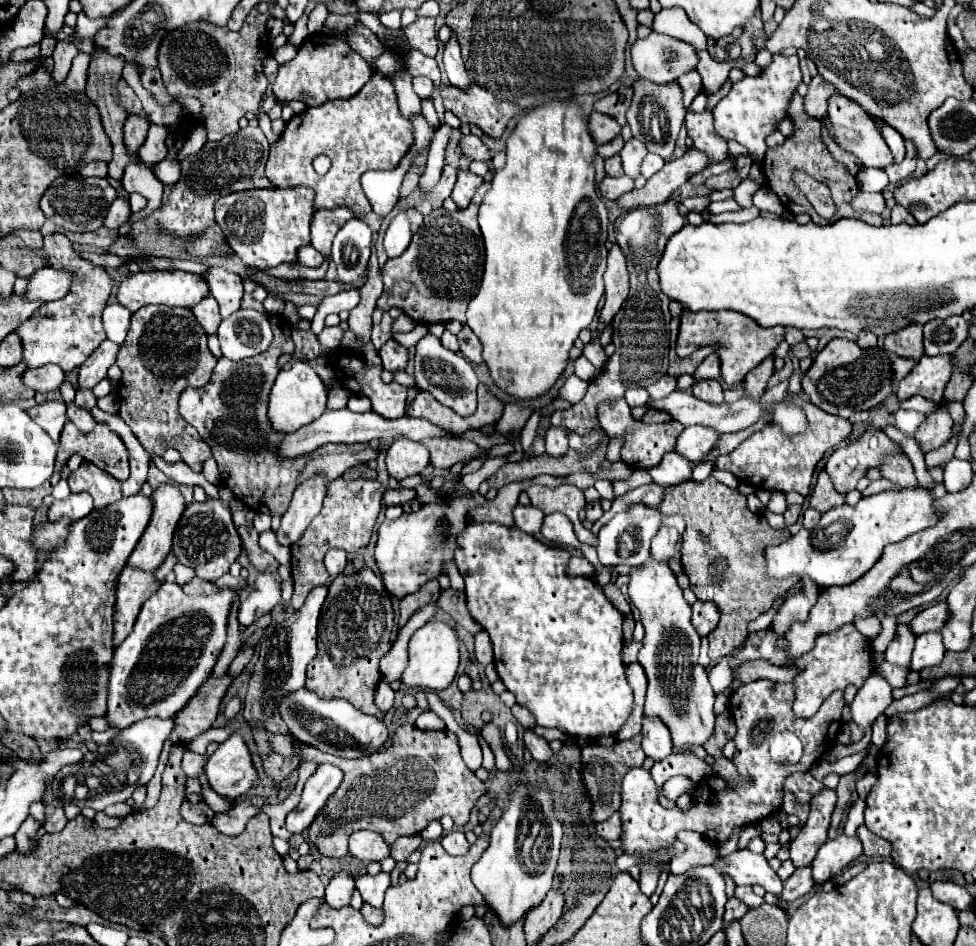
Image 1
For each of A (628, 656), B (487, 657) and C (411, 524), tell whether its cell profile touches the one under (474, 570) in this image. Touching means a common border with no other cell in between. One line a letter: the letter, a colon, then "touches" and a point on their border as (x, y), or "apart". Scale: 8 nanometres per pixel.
A: touches (621, 655)
B: touches (490, 641)
C: touches (458, 569)

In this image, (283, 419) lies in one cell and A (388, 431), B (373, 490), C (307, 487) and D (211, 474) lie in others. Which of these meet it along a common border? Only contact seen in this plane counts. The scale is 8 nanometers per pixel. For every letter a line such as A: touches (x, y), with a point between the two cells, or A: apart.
A: touches (305, 424)
B: apart
C: apart
D: apart

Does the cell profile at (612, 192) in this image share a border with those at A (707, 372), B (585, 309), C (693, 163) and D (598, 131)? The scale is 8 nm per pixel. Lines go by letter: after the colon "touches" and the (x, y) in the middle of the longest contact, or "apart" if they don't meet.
A: apart
B: touches (598, 192)
C: touches (623, 193)
D: apart

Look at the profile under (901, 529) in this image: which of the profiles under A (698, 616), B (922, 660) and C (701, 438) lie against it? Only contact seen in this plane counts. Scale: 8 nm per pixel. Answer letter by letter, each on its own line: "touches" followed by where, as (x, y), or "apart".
A: apart
B: apart
C: apart

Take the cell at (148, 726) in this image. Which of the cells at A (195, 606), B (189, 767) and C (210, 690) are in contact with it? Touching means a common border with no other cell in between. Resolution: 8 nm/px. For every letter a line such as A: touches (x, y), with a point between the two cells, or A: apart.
A: touches (146, 718)
B: apart
C: touches (172, 727)

